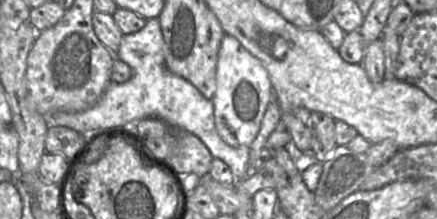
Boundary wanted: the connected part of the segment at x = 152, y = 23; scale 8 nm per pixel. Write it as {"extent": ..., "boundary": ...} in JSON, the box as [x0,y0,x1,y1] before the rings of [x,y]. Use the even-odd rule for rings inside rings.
{"extent":[43,18,249,181],"boundary":[[[158,18],[146,20],[146,25],[138,32],[123,35],[116,57],[132,69],[131,79],[125,83],[111,82],[97,104],[90,109],[43,115],[48,128],[63,126],[88,135],[97,129],[134,126],[141,119],[156,117],[169,128],[184,129],[197,136],[214,158],[221,159],[229,166],[235,181],[248,176],[249,147],[227,144],[216,130],[212,100],[205,98],[189,81],[168,70],[165,64],[165,42]]]}

